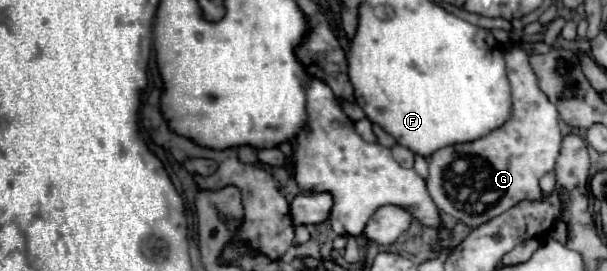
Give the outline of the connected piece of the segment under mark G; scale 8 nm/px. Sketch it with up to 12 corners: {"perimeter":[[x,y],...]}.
{"perimeter":[[522,48],[512,118],[430,156],[440,212],[476,228],[544,194],[562,132]]}

